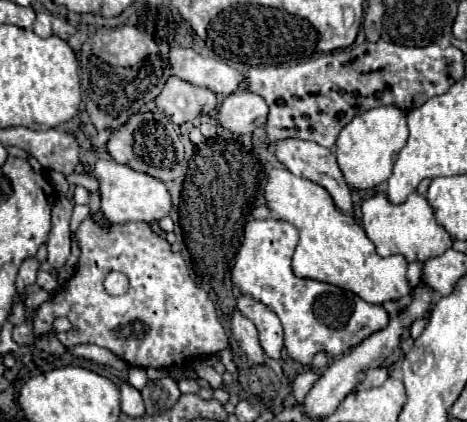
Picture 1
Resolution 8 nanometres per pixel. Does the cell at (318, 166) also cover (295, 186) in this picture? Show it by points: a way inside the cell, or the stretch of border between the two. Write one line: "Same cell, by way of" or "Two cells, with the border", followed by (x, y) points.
Two cells, with the border (284, 168), (291, 171), (294, 175), (310, 179), (310, 181), (314, 181), (314, 183), (324, 187), (335, 205)

